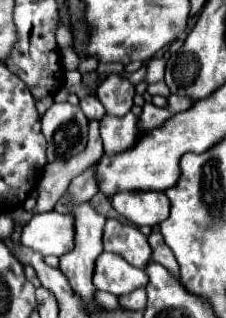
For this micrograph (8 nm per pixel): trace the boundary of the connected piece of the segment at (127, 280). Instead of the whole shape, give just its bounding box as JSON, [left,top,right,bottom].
[92,251,148,297]

